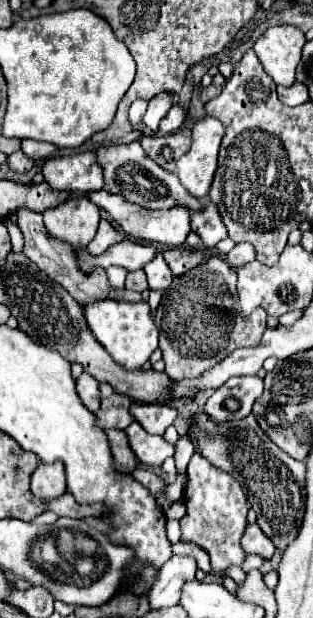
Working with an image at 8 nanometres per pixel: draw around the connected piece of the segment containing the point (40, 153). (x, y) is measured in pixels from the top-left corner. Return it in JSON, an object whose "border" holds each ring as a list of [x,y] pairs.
{"border":[[[33,139],[22,140],[21,149],[23,149],[31,159],[45,159],[45,157],[49,157],[51,153],[59,151],[57,145],[51,145],[51,143],[36,141]]]}

